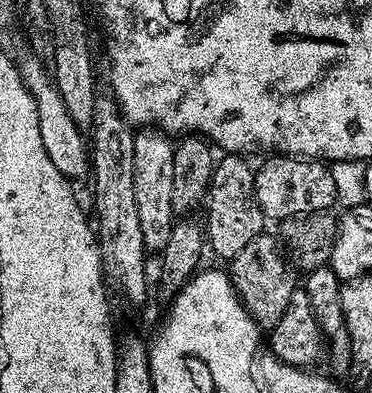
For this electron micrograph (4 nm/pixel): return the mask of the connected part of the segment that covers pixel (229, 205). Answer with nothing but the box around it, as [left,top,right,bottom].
[204,153,264,260]

